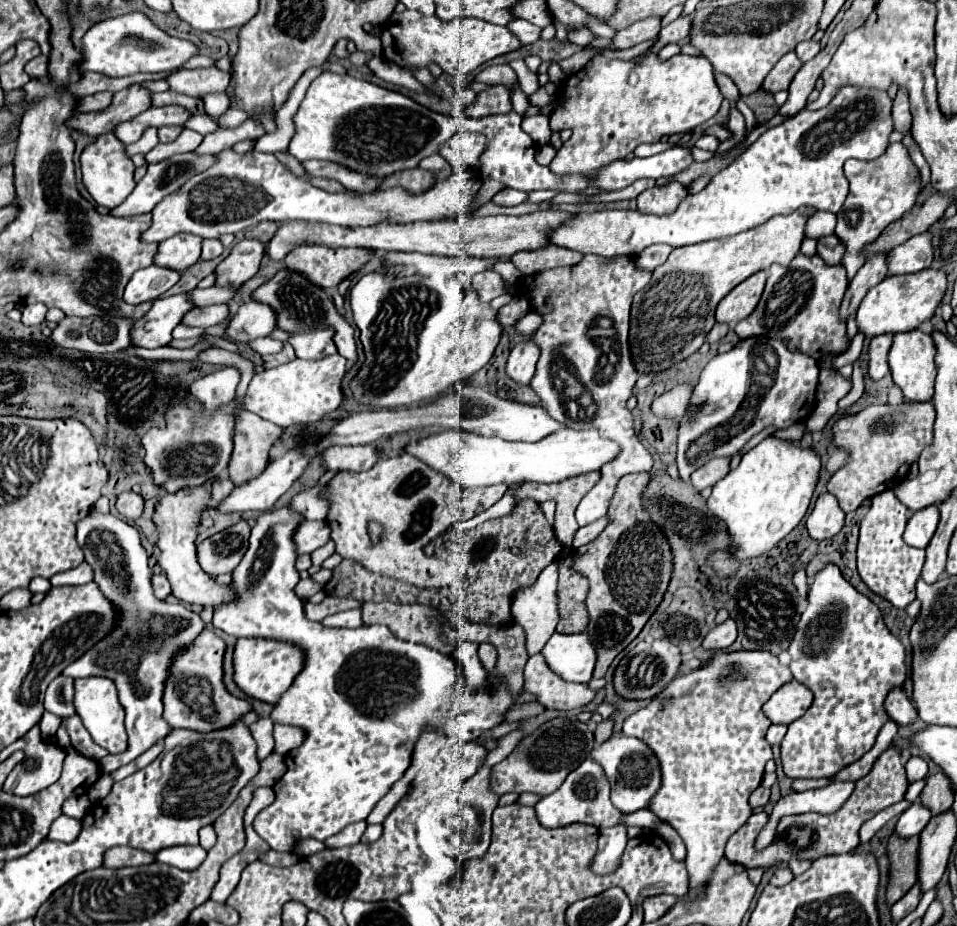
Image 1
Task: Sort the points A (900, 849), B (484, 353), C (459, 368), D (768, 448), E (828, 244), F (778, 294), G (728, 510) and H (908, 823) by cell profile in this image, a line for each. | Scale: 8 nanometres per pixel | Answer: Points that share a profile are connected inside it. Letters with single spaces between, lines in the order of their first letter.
A
B C
D G
E
F
H

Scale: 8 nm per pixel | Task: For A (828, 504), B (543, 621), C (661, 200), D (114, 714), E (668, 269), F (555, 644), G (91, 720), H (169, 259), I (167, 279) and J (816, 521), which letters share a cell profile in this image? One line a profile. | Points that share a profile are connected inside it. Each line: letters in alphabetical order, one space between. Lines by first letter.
A J
B
C
D G
E
F
H
I

